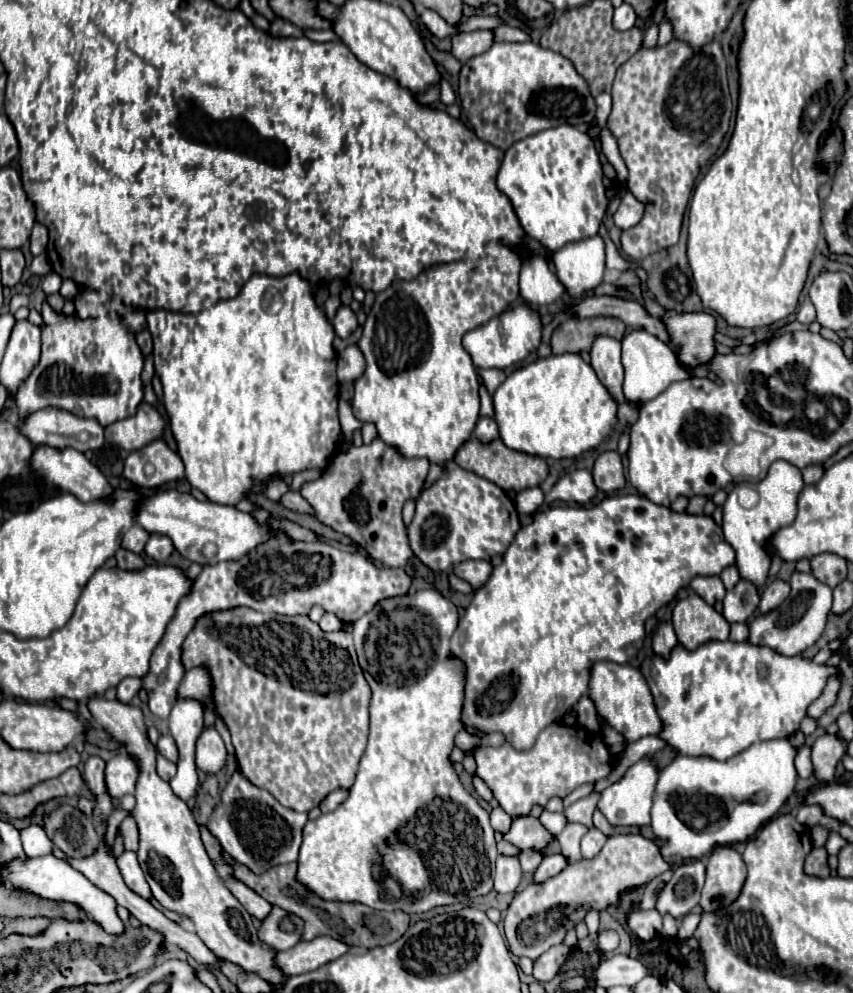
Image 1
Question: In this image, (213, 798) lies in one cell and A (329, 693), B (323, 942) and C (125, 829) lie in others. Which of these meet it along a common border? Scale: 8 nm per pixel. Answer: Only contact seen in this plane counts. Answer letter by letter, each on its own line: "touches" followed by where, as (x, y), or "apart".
A: touches (236, 760)
B: apart
C: apart

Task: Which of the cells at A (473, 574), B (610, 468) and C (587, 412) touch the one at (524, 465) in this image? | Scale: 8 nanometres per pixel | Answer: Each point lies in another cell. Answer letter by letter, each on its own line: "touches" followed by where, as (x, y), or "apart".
A: apart
B: apart
C: touches (519, 451)

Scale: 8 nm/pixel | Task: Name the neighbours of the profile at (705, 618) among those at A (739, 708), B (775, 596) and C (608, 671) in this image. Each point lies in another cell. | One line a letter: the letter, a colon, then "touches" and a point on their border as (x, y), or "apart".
A: touches (701, 644)
B: apart
C: apart

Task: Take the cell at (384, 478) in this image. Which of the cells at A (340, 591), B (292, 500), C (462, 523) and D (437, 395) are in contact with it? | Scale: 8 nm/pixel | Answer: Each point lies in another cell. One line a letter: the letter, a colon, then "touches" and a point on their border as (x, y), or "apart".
A: touches (385, 566)
B: touches (308, 502)
C: touches (409, 542)
D: touches (400, 453)

